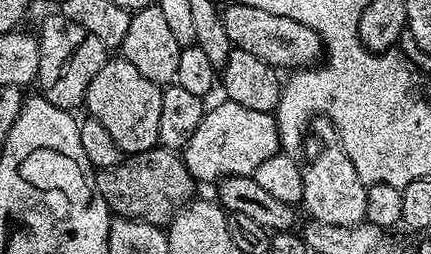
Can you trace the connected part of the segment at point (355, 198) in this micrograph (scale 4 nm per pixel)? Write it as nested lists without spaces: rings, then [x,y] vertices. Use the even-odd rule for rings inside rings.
[[[323,146],[311,162],[304,161],[302,209],[311,213],[310,217],[325,224],[356,226],[367,217],[367,186],[357,176],[357,168],[349,160],[342,146]]]

